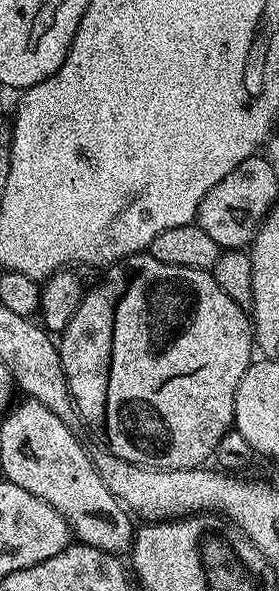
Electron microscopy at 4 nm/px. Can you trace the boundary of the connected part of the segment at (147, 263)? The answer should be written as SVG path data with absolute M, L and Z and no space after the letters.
M148 254L129 256L104 269L105 277L97 285L86 291L79 310L71 318L64 332L59 336L61 361L67 374L67 386L73 395L73 405L77 407L78 417L93 427L100 443L109 449L111 454L123 458L132 464L141 464L145 468L200 468L205 460L214 455L219 446L219 438L234 427L233 411L235 410L235 394L239 390L239 382L255 356L255 337L251 316L241 308L215 282L209 272L191 270L183 266L167 266L167 262L159 262L159 258Z

